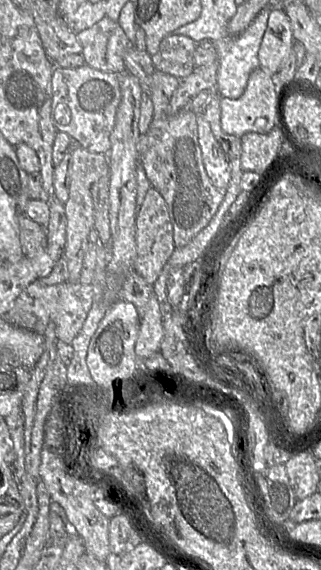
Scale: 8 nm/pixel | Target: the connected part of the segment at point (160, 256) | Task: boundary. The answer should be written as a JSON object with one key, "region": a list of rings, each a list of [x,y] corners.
{"region":[[[153,187],[147,191],[142,205],[139,208],[137,206],[135,241],[136,257],[133,271],[143,277],[149,285],[153,285],[176,249],[168,206],[161,194]]]}

